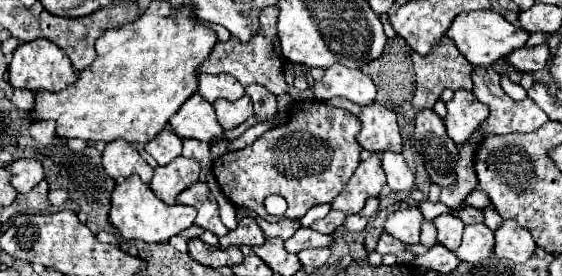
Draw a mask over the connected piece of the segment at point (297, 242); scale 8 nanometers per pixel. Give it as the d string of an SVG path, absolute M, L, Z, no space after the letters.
M300 227L290 239L284 241L284 249L288 253L298 253L302 249L316 249L316 247L330 247L332 243L332 237L330 235L322 235L322 233L316 233L314 229L306 229L306 227Z

